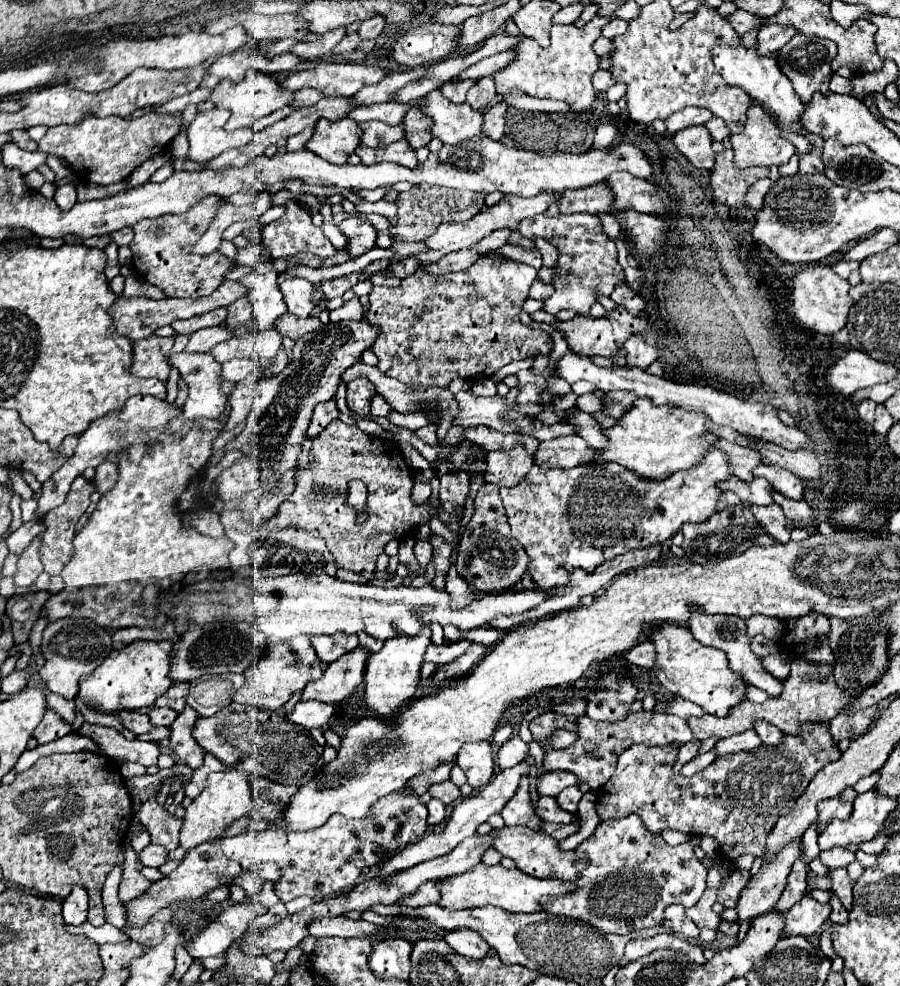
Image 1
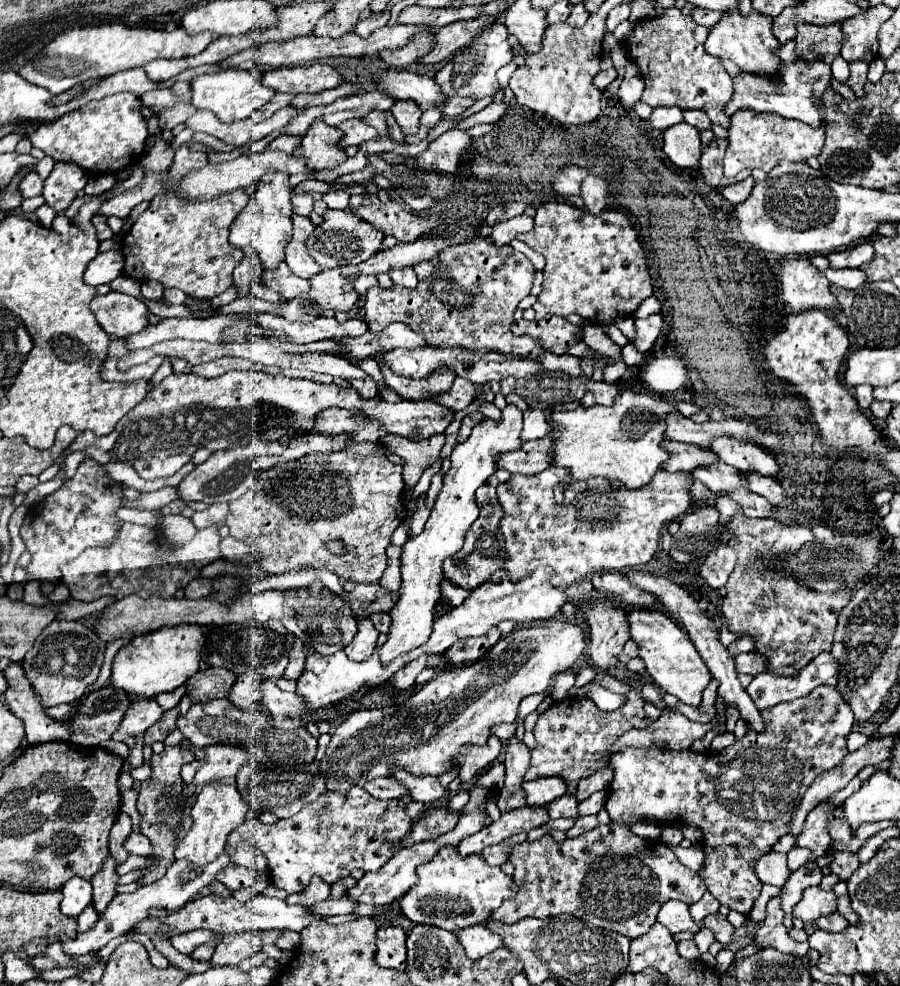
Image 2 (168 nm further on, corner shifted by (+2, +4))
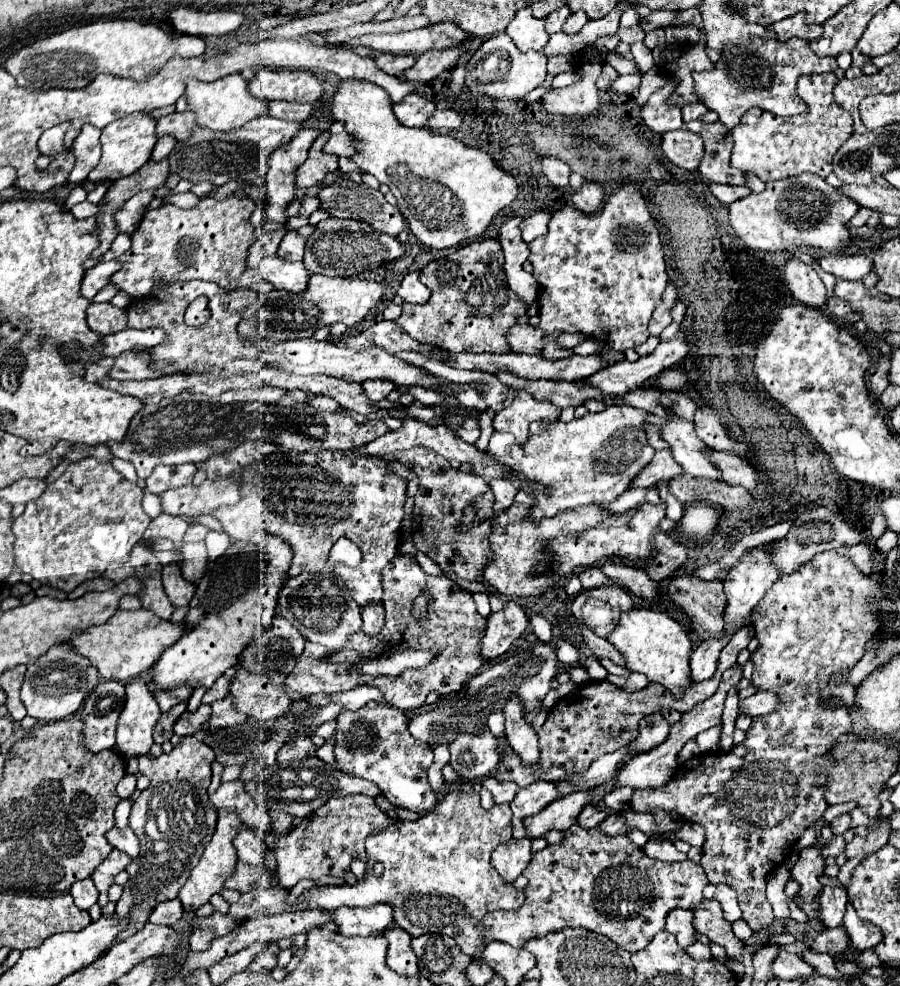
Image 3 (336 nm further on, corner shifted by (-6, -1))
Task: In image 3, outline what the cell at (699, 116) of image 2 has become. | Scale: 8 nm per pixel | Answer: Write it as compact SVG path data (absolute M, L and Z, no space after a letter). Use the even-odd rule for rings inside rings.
M693 102L693 104L685 104L683 106L683 122L691 122L691 120L699 120L701 114L705 114L707 108L703 106L703 102Z

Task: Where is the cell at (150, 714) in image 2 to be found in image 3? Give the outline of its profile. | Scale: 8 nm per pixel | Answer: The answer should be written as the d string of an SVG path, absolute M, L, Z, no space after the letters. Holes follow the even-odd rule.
M141 678L131 680L125 686L125 694L127 700L117 722L117 748L125 756L147 754L153 744L151 732L161 716L161 710Z

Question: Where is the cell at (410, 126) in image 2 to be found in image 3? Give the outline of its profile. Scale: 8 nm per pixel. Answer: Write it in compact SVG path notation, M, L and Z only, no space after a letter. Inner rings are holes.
M409 94L405 100L393 104L393 112L401 124L423 128L427 118L435 112L435 102L423 98L421 94Z

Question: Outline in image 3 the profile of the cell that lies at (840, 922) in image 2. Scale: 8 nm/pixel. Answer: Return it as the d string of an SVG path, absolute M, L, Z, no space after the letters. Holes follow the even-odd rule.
M839 926L839 928L825 928L813 940L811 950L813 952L823 952L823 954L829 954L829 956L839 956L845 950L847 944L849 944L849 936L847 936L843 926Z

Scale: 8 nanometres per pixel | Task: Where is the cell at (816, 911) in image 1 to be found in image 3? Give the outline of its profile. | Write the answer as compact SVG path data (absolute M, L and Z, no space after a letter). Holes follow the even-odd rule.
M821 874L821 884L823 892L819 896L819 916L827 928L841 926L847 906L847 890L837 878L829 878L827 874Z

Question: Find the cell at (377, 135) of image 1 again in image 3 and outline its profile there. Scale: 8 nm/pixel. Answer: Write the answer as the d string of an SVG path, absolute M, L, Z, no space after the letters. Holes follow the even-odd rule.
M333 122L331 128L329 128L329 142L325 144L323 152L327 154L335 154L335 156L353 156L355 154L355 148L353 148L353 142L349 138L349 134L345 132L343 124L341 122Z

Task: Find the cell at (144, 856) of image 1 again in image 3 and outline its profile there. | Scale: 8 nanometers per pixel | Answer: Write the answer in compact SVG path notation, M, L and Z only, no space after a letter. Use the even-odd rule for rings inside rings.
M115 826L115 828L111 828L111 830L107 832L105 838L109 838L109 844L111 844L113 848L129 854L131 858L137 858L137 856L139 856L139 840L137 840L137 836L133 834L131 828L123 828L123 830L121 830L121 828Z

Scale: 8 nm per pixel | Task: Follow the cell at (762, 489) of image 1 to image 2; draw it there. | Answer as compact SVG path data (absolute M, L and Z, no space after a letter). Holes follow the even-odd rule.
M719 463L715 467L697 467L693 475L713 493L727 493L745 487L745 477L735 467L729 467L725 463Z

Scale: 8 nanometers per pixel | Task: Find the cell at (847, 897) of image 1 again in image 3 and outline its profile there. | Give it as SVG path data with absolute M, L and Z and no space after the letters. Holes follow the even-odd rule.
M847 904L845 928L847 928L847 934L851 938L851 946L855 946L859 950L875 948L875 944L883 940L883 932L875 924L871 924L867 920L861 920L851 904Z

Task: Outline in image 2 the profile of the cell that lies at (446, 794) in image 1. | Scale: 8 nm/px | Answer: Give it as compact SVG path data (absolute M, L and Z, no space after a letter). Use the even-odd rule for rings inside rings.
M397 769L393 773L393 777L407 785L407 789L415 801L421 801L427 805L439 801L447 793L445 787L439 783L439 777L415 777L415 775L401 771L401 769Z

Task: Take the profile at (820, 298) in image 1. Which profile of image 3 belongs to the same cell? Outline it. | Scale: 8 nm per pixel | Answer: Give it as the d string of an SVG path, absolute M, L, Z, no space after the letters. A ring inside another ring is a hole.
M791 258L785 264L785 285L793 298L805 306L821 308L827 302L827 290L813 266Z

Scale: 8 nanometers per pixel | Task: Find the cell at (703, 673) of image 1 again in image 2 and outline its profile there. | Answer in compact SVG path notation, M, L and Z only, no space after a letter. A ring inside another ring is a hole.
M653 609L631 611L627 615L627 621L631 625L631 639L639 643L639 655L645 661L651 679L665 693L679 697L685 705L699 707L703 701L703 691L711 683L711 675L701 655L697 655L697 649L693 647L687 631L679 627L673 619L669 619L665 613Z

